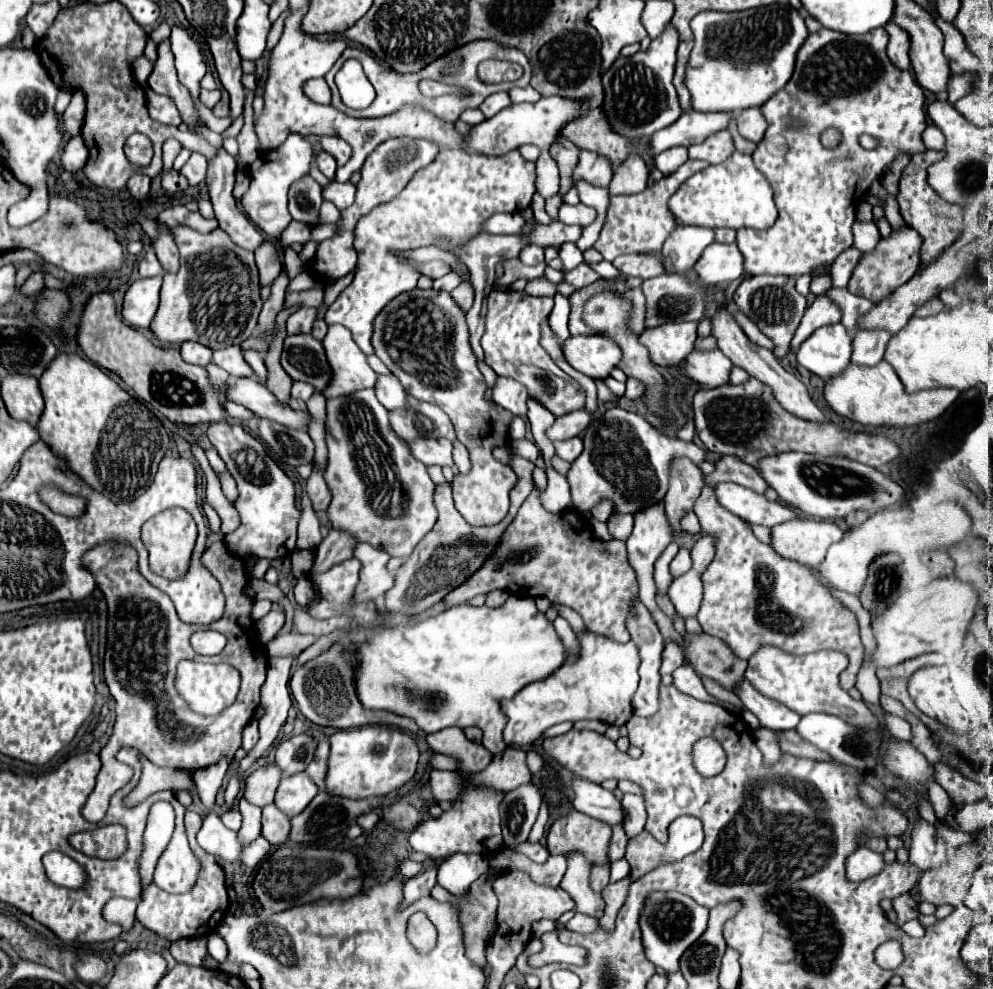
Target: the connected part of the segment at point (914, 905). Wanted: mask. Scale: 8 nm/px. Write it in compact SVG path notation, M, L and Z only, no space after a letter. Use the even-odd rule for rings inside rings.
M906 892L906 894L902 894L902 896L898 896L898 898L894 898L894 908L896 908L896 912L898 912L898 926L902 926L908 918L910 920L918 918L920 916L920 912L918 912L918 902L910 896L912 892Z

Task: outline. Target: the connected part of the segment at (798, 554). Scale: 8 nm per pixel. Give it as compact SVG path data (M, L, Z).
M790 520L770 528L770 546L788 560L798 560L812 568L822 562L832 542L842 538L842 530L830 520Z

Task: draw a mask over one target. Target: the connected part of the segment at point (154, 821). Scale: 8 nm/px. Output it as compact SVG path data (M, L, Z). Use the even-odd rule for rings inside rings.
M156 802L150 808L148 824L142 836L142 854L138 858L138 876L142 890L152 882L152 874L160 854L166 850L174 830L174 810L168 802Z

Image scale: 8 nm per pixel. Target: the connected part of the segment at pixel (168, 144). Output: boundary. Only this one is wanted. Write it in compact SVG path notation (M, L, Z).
M170 138L170 140L164 142L164 172L172 168L172 162L174 162L174 158L178 156L180 150L182 150L182 144L180 144L178 140Z

